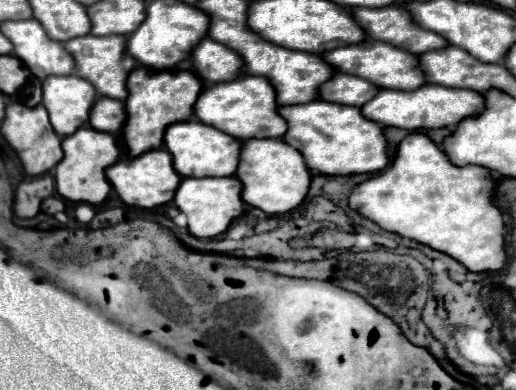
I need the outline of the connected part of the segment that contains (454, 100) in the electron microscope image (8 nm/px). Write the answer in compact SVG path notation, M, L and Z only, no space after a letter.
M424 85L416 91L394 91L382 89L372 101L362 107L364 117L386 125L400 127L408 131L416 129L454 129L460 121L468 117L478 117L484 111L484 97L480 93L472 93L472 89L444 89L442 85Z

